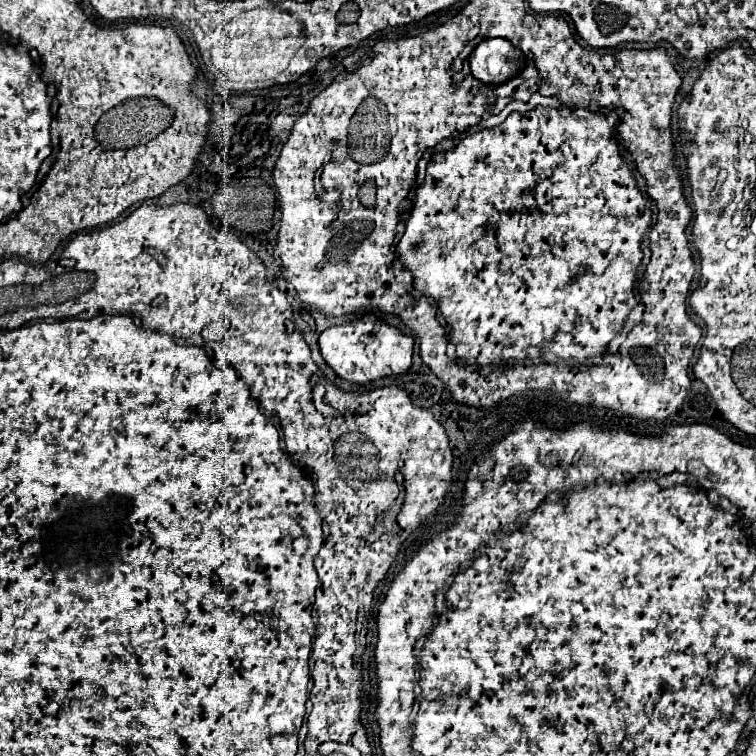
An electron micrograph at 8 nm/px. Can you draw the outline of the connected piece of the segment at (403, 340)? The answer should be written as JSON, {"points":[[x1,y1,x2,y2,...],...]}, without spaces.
{"points":[[365,314,365,320,331,326,319,336,319,348,325,362,337,372,339,378,355,384,369,384,389,374,407,372,413,362,413,344,415,342,409,334,389,326,381,316,375,314]]}

